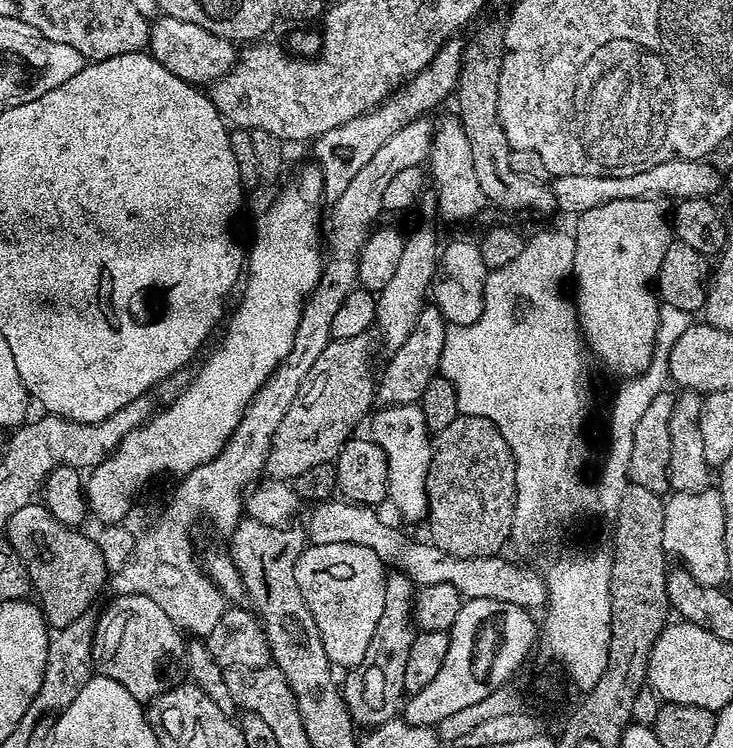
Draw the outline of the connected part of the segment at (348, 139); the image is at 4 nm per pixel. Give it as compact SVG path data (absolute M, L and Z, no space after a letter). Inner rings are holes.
M459 39L447 40L438 50L438 54L425 68L407 81L399 90L392 93L384 103L379 104L372 111L352 118L342 126L330 130L326 134L317 136L311 145L312 152L316 155L316 164L320 167L319 183L322 185L322 196L325 201L335 202L342 198L346 186L350 186L358 170L362 170L370 158L382 147L386 138L398 134L402 126L411 120L421 119L431 108L436 108L444 99L451 97L456 91L456 83L460 80L460 58L462 44Z

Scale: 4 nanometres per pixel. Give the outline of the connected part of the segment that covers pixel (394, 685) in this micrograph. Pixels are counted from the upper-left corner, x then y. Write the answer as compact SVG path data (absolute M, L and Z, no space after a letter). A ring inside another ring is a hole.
M402 570L389 571L386 575L386 602L382 606L382 618L378 618L374 638L370 638L370 646L366 648L366 658L362 658L362 662L342 680L344 706L352 716L353 725L371 730L387 720L397 719L406 700L406 668L416 634L414 583Z

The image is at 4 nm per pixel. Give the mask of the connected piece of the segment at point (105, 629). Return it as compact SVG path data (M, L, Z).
M113 595L111 599L112 605L96 620L95 647L92 650L95 671L126 686L136 700L155 701L166 687L165 681L160 681L160 671L170 667L172 659L185 659L185 637L158 602L145 596Z

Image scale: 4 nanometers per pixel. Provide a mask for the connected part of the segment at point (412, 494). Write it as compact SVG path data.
M419 403L396 404L380 411L371 417L370 436L388 455L388 500L406 519L423 521L429 512L428 471L432 465L432 436L426 418Z

